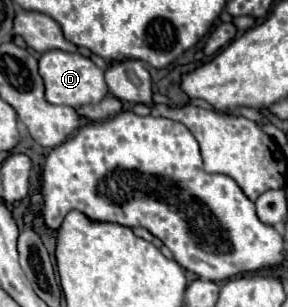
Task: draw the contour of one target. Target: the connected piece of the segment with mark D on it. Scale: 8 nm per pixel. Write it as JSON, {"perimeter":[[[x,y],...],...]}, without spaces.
{"perimeter":[[[63,50],[45,52],[39,58],[39,74],[45,80],[45,96],[51,104],[65,104],[71,108],[81,108],[87,104],[99,104],[109,92],[105,84],[105,72],[81,54],[71,54]]]}

